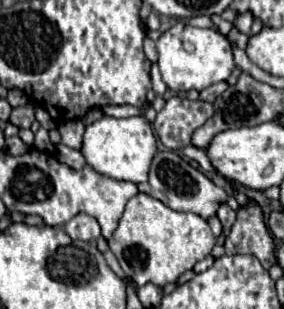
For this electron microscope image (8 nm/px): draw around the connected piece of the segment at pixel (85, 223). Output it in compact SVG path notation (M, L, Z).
M78 213L76 217L72 217L66 225L64 231L72 237L72 239L80 239L80 241L96 241L100 237L100 225L98 221L88 215L88 213Z

